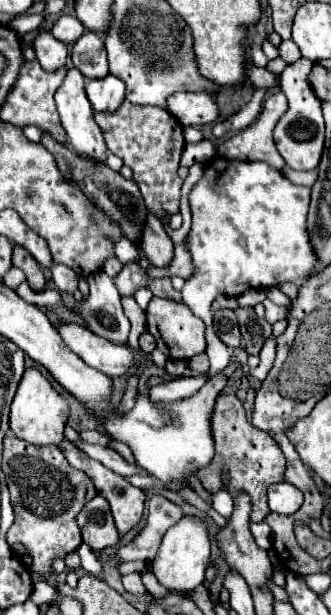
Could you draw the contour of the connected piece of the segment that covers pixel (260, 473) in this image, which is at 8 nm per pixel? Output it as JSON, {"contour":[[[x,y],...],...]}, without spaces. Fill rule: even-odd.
{"contour":[[[220,394],[216,400],[214,416],[212,416],[212,430],[214,430],[214,442],[216,442],[216,456],[212,464],[198,474],[202,486],[214,494],[220,490],[220,472],[226,468],[230,470],[230,494],[234,496],[236,490],[244,490],[252,498],[252,522],[264,522],[264,518],[270,514],[268,508],[268,496],[266,490],[270,484],[278,484],[284,480],[286,470],[286,458],[280,450],[280,446],[274,442],[274,438],[252,426],[252,422],[246,418],[246,410],[242,402],[236,398],[236,394]]]}

